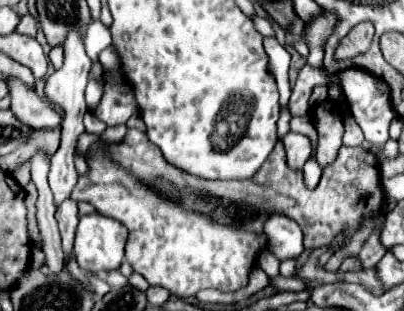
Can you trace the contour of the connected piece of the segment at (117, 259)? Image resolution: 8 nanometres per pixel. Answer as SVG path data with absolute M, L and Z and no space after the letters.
M101 213L83 215L75 237L75 257L83 271L103 273L119 269L125 257L127 227Z

